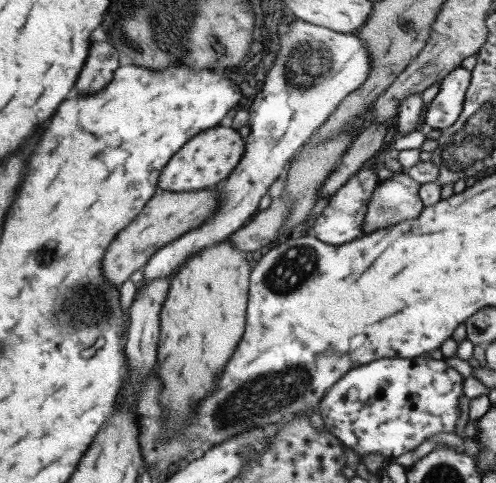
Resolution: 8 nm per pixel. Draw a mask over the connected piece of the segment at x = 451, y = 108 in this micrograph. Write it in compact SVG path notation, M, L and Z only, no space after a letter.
M460 66L440 80L440 87L423 113L425 129L451 126L461 112L465 91L470 83L470 70Z

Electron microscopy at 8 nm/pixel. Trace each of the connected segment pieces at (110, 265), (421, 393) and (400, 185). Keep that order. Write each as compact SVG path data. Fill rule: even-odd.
M219 186L189 192L156 190L145 206L140 209L139 214L107 245L100 264L102 277L109 285L123 284L131 272L145 266L146 260L158 248L200 225L213 214L213 211L217 211L218 191Z
M442 357L380 358L349 370L317 405L327 432L359 457L379 453L395 459L437 433L456 434L462 378Z
M395 173L389 178L380 180L365 205L362 234L367 235L378 228L393 226L404 220L414 220L423 207L421 199L418 197L419 188L420 185L411 180L406 173Z

